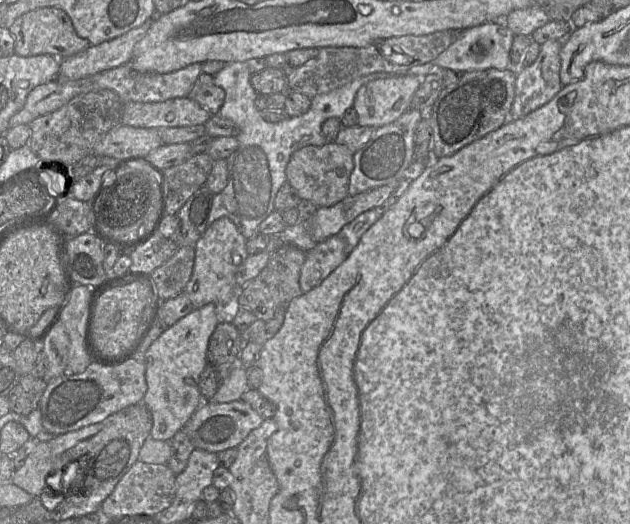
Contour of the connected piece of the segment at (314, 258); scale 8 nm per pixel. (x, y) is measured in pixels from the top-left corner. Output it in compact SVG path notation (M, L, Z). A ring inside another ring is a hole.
M334 235L317 243L306 253L301 268L300 287L307 293L319 286L346 258L346 241L341 235Z

